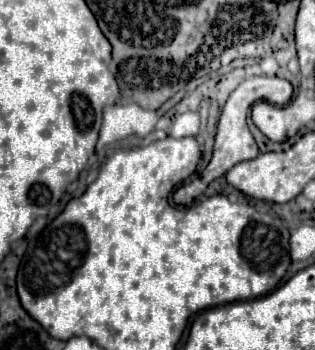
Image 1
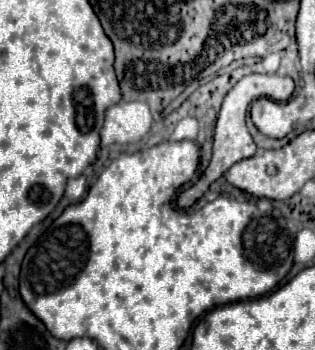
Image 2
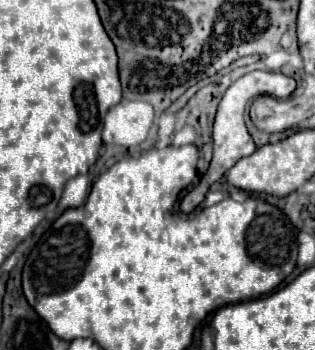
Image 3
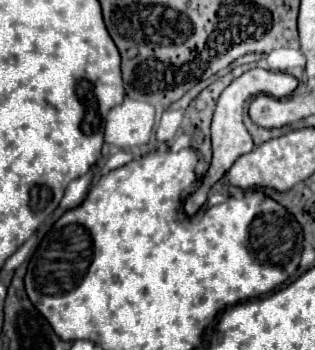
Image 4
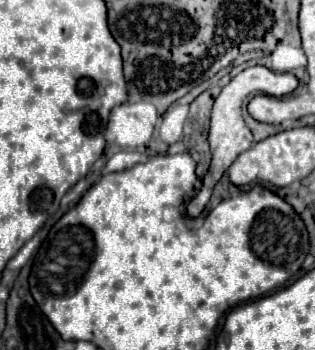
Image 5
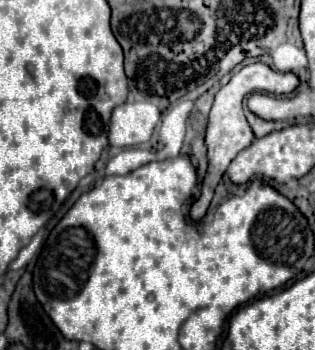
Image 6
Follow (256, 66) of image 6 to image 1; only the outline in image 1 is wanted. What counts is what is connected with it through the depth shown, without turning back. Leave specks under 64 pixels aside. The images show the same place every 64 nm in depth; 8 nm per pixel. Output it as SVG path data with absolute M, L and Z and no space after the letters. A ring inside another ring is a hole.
M252 76L252 78L246 78L242 84L238 84L238 88L230 94L230 98L226 100L224 108L222 108L222 114L220 114L220 120L218 120L218 132L216 132L216 142L214 142L214 156L210 160L210 164L202 170L202 174L196 178L196 180L190 180L186 182L184 186L180 186L172 200L180 206L188 206L194 202L194 198L198 198L212 180L224 176L234 164L238 162L244 162L244 160L252 160L258 156L258 146L248 130L248 124L246 124L246 116L248 116L248 110L252 108L254 102L258 100L266 100L270 104L278 104L278 106L284 106L288 104L292 96L292 84L284 78L278 78L278 76Z

